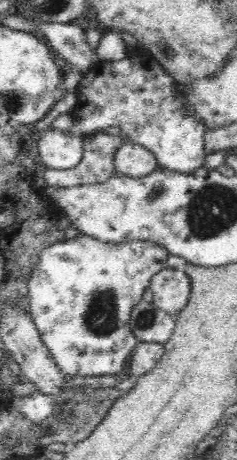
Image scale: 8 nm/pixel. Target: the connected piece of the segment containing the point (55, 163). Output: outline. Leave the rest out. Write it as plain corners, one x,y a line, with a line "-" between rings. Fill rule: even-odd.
52,128
42,131
38,145
40,161
50,169
72,169
82,159
84,153
82,136
72,132

